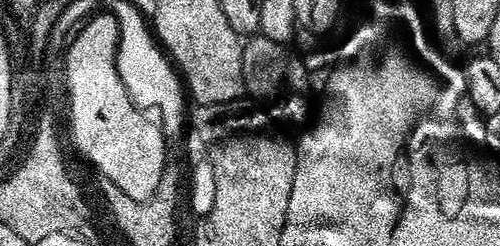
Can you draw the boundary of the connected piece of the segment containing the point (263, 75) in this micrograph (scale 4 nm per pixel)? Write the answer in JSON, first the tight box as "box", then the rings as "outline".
{"box":[241,34,311,125],"outline":[[[260,34],[248,37],[242,43],[241,53],[245,92],[253,95],[254,101],[262,100],[257,102],[267,109],[270,121],[277,123],[278,120],[281,124],[302,123],[301,125],[304,125],[310,119],[308,92],[311,76],[306,72],[300,55],[289,44],[271,42],[271,38]]]}

